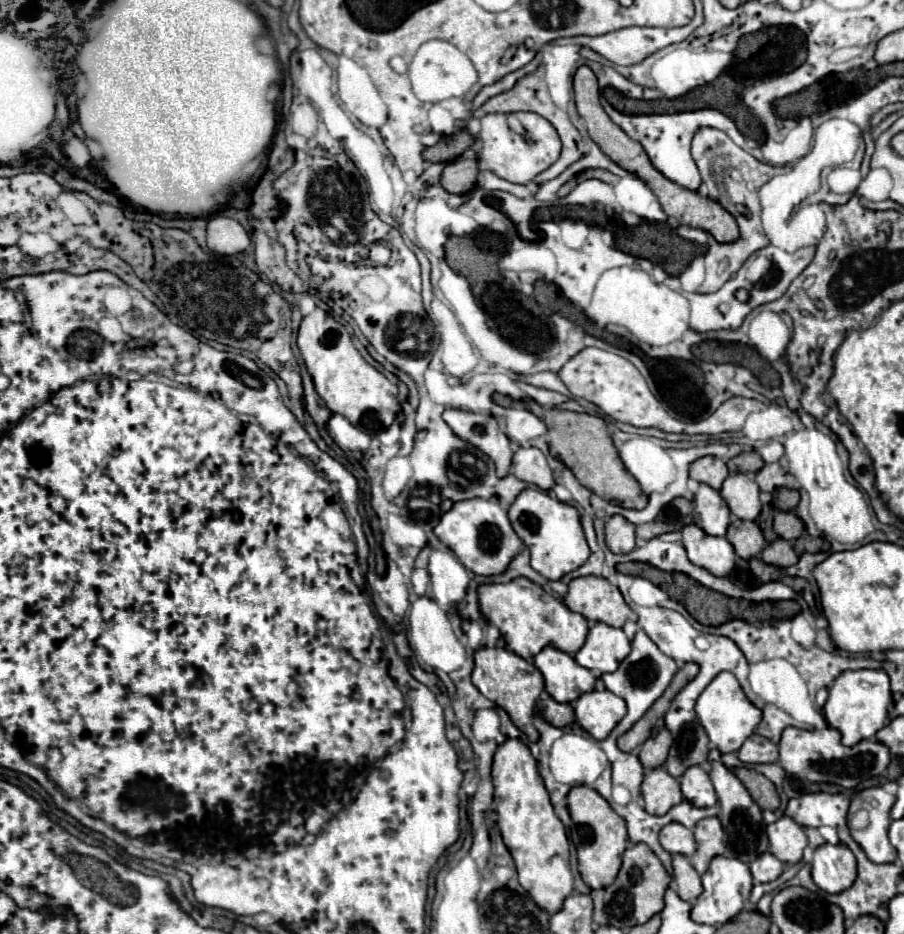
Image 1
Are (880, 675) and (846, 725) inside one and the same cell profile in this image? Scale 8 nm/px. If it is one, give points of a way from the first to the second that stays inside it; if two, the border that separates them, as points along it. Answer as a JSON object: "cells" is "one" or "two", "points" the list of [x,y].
{"cells":"one","points":[[880,689]]}

